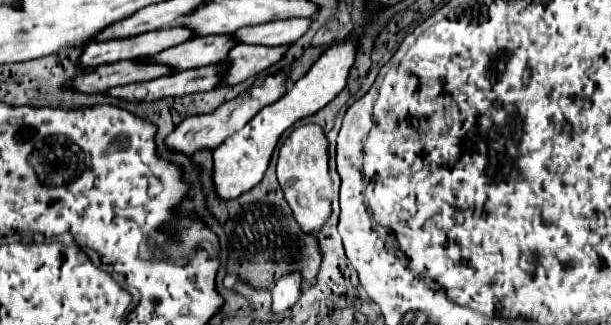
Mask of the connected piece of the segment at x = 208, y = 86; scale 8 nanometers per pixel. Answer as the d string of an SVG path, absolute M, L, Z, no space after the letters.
M222 64L186 70L172 76L160 76L148 82L118 86L108 90L108 96L122 98L128 102L150 102L150 100L162 100L162 98L176 98L196 92L208 92L214 90L222 78Z

